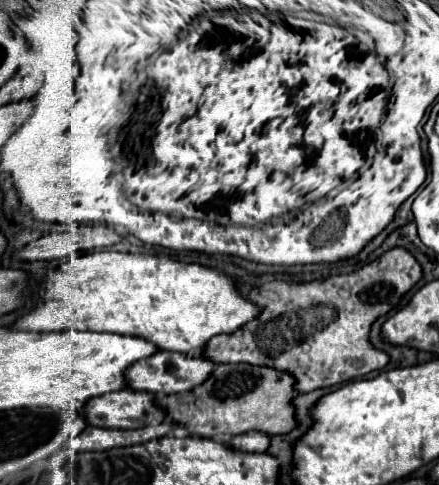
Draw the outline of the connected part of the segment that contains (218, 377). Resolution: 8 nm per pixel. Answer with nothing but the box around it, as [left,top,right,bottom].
[157,364,297,442]

